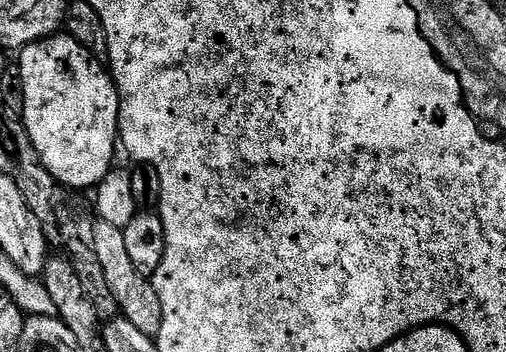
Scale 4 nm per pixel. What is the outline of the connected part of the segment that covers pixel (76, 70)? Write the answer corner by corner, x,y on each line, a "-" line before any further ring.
53,33
47,39
21,47
18,52
20,95
24,98
24,131
28,134
27,142
38,153
41,166
57,177
84,175
85,185
92,189
113,166
112,154
117,154
118,144
115,117
109,111
104,111
103,100
98,99
100,82
106,75
105,68
92,63
91,57
84,51
87,51
85,44
79,43
67,33

